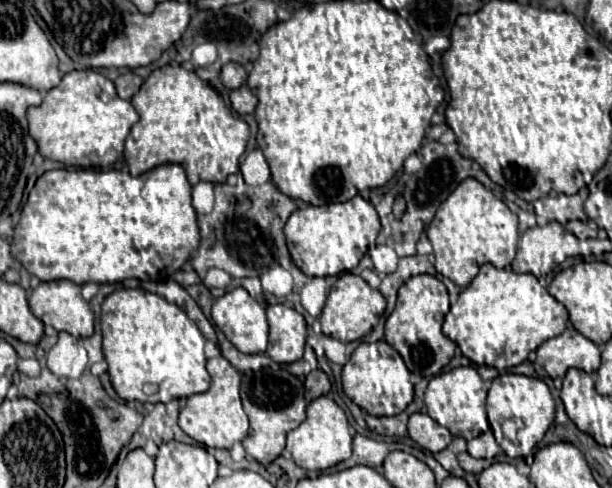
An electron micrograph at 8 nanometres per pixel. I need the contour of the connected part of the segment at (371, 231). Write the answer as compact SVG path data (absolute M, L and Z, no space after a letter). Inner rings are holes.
M359 194L341 204L307 206L305 210L295 210L285 224L287 248L291 252L291 258L295 266L301 268L301 272L307 276L337 276L341 272L353 270L364 255L369 256L369 250L373 246L385 246L376 244L380 230L378 213Z

